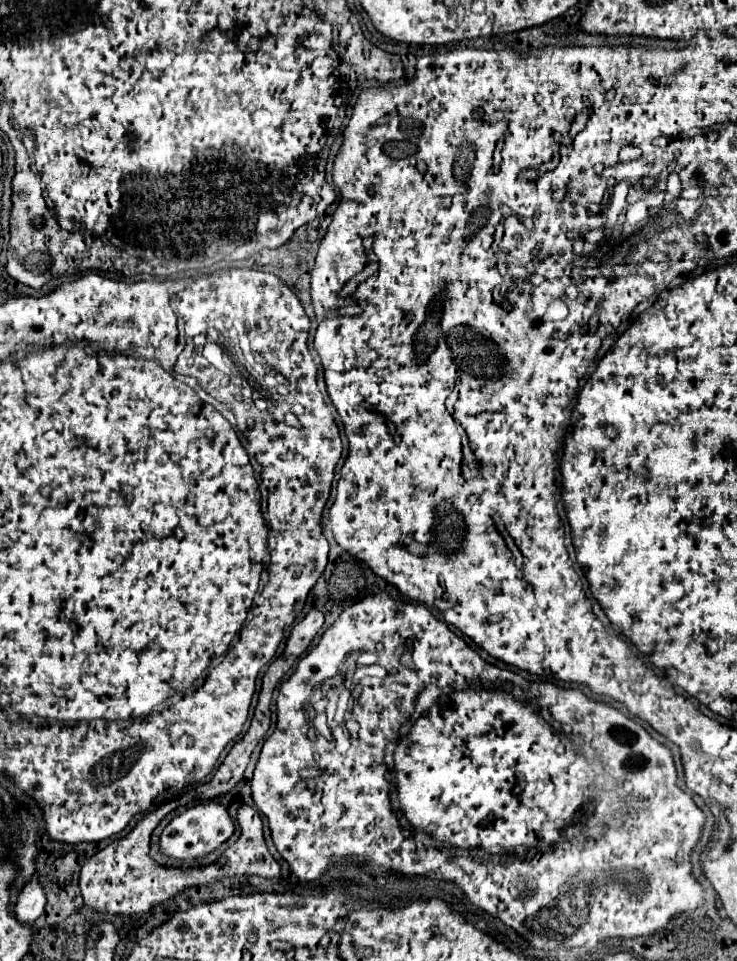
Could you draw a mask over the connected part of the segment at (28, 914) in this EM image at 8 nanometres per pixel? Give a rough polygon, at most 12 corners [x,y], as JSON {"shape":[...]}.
{"shape":[[33,877],[19,893],[15,915],[33,925],[43,915],[45,893]]}

